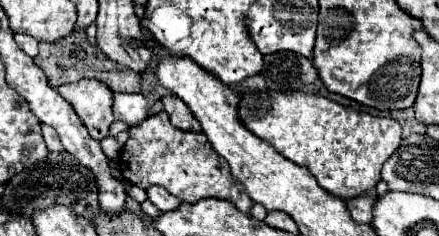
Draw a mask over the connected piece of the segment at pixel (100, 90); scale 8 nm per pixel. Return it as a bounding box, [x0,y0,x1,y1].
[57,80,113,140]

